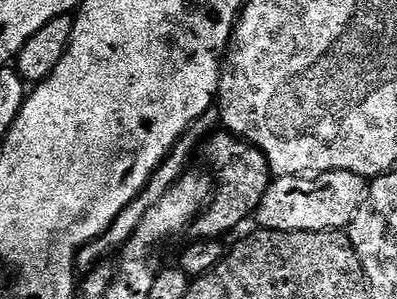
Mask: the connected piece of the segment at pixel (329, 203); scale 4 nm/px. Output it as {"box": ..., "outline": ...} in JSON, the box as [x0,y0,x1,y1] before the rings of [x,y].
{"box":[255,172,367,232],"outline":[[[327,172],[312,178],[282,176],[270,183],[267,194],[259,202],[255,213],[257,228],[266,232],[337,232],[348,229],[357,207],[365,201],[367,180],[350,172]]]}

